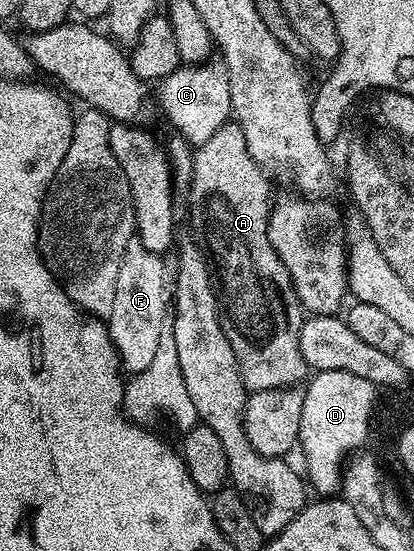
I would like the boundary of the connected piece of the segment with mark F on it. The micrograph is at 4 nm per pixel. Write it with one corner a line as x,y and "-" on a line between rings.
139,237
132,238
126,245
126,253
122,253
114,309
106,320
106,326
125,372
135,373
148,368
165,338
166,324
170,319
170,283
164,280
164,261
146,249

